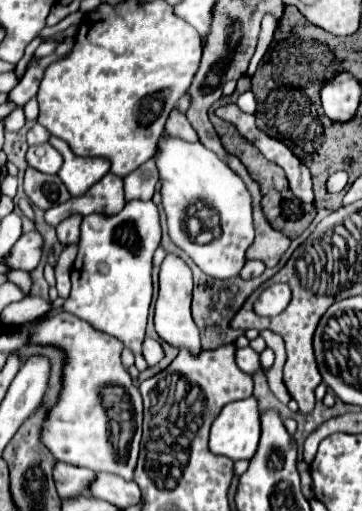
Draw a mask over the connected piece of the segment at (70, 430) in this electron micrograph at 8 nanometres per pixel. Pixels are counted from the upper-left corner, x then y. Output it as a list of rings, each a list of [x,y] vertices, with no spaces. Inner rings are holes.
[[[63,312],[39,324],[31,332],[31,344],[57,344],[67,354],[63,392],[45,420],[45,430],[41,432],[43,444],[59,462],[133,480],[140,452],[143,400],[138,388],[133,386],[129,372],[121,364],[123,342],[109,334],[101,334],[99,330],[93,330],[89,322]],[[119,456],[125,456],[126,460]]]

